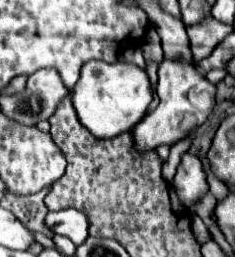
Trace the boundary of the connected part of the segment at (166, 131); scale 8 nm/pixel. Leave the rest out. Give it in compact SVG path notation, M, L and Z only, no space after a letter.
M164 59L158 69L158 107L148 113L136 127L134 127L134 141L136 149L150 151L158 145L174 145L176 141L188 137L196 127L200 127L206 117L209 117L215 106L216 85L206 79L206 75L184 59Z

